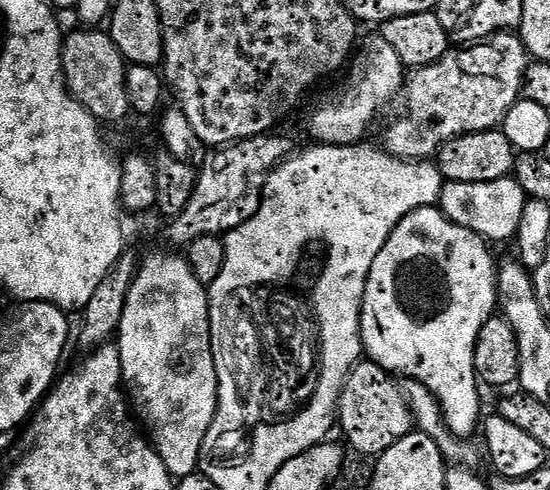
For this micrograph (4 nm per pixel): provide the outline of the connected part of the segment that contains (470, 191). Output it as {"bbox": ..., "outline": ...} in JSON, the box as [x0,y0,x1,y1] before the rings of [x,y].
{"bbox":[438,176,529,244],"outline":[[[513,176],[488,181],[482,184],[463,184],[462,182],[446,182],[441,190],[438,207],[442,214],[467,228],[486,241],[496,244],[505,240],[512,241],[521,224],[523,208],[529,197]]]}

